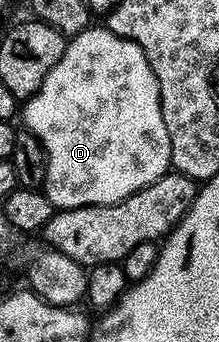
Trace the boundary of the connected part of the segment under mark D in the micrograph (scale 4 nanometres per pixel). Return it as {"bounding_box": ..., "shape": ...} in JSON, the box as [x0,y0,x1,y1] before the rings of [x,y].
{"bounding_box":[22,26,172,210],"shape":[[[93,26],[65,43],[58,66],[46,74],[40,89],[23,101],[22,120],[23,116],[23,127],[37,136],[48,155],[48,181],[43,191],[57,210],[113,204],[162,178],[172,168],[170,134],[166,134],[162,118],[158,78],[140,47],[109,32],[107,27]]]}

